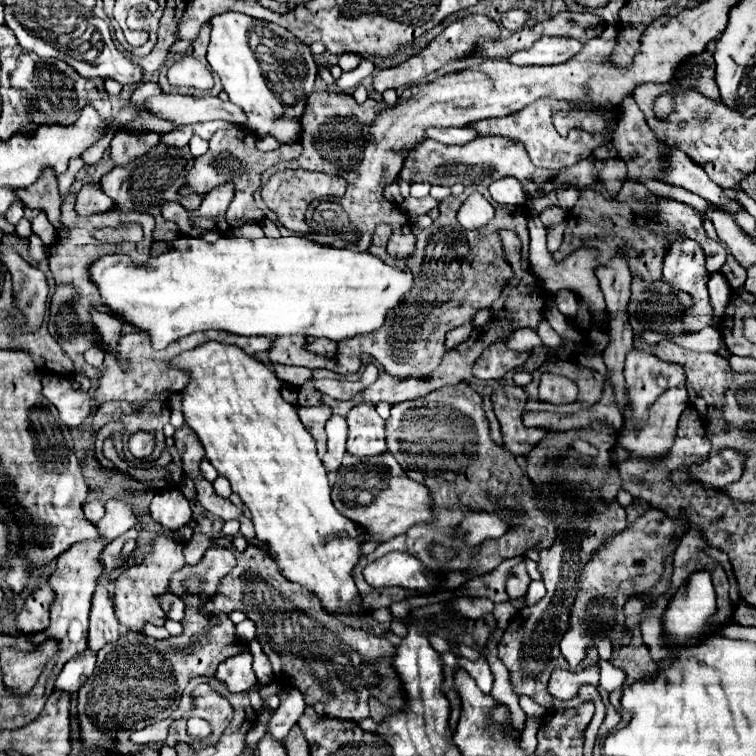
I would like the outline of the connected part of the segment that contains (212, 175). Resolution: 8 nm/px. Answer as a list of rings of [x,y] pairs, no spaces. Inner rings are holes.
[[[233,128],[233,130],[217,132],[209,142],[211,144],[209,150],[203,156],[195,158],[195,164],[193,164],[191,172],[187,174],[187,184],[181,190],[183,194],[191,194],[191,192],[205,194],[219,184],[235,182],[235,202],[231,202],[231,226],[233,228],[239,228],[247,222],[261,222],[263,220],[263,212],[255,206],[255,200],[253,200],[253,192],[261,186],[261,174],[267,168],[275,166],[279,160],[295,160],[301,154],[301,148],[303,148],[297,142],[297,144],[291,144],[291,146],[279,146],[273,152],[259,152],[255,148],[257,136],[253,134],[253,148],[251,148],[251,144],[247,144],[247,138],[241,136],[241,132],[247,132],[247,128],[245,130]]]

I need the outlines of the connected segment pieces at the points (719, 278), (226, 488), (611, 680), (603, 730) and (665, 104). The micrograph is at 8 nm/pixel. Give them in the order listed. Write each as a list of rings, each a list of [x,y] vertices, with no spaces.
[[[715,272],[711,274],[711,280],[709,280],[709,294],[711,294],[711,302],[713,302],[713,308],[719,310],[719,316],[725,312],[727,304],[729,304],[729,298],[731,298],[731,288],[727,284],[727,280],[723,278],[723,274]]]
[[[219,475],[213,482],[213,488],[215,490],[215,493],[219,496],[223,496],[223,492],[224,492],[224,497],[225,498],[229,498],[231,493],[232,493],[232,489],[231,489],[231,485],[229,483],[229,481],[227,480],[227,478],[225,478],[224,476]]]
[[[599,660],[600,667],[600,686],[607,692],[612,692],[615,689],[621,688],[625,682],[626,675],[619,668],[615,668],[608,661]]]
[[[609,704],[605,724],[599,728],[599,740],[605,740],[605,738],[607,738],[607,734],[609,734],[609,732],[619,724],[619,722],[621,722],[621,712],[617,712],[617,708]]]
[[[659,96],[655,102],[655,114],[659,118],[665,118],[671,114],[671,110],[673,110],[673,96]]]

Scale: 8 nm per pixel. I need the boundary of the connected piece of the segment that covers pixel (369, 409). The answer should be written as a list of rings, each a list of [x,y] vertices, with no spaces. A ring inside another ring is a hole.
[[[371,404],[355,406],[347,414],[347,452],[353,456],[385,454],[385,420]]]

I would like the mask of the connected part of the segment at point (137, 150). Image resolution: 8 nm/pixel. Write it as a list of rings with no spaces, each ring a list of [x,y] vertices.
[[[117,132],[111,140],[111,158],[115,164],[127,164],[149,152],[159,142],[157,132],[143,132],[143,136],[131,136],[131,132]]]

